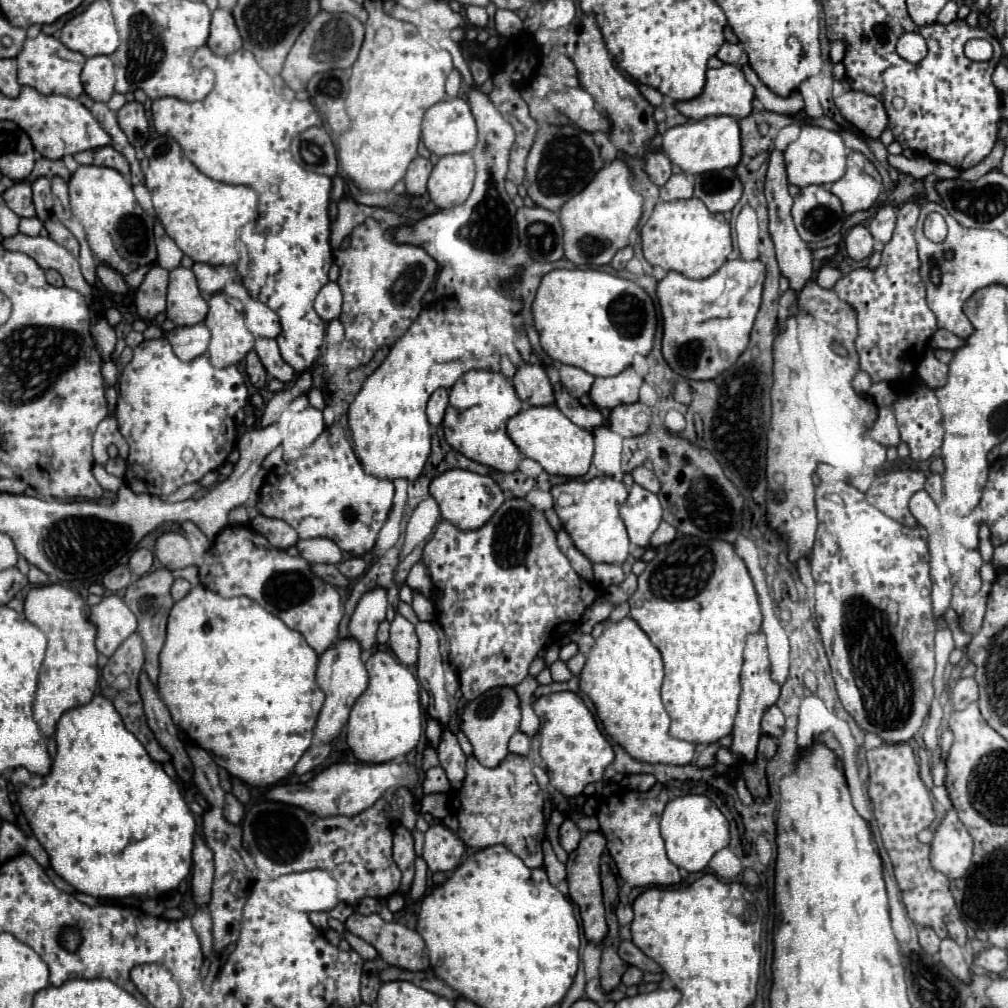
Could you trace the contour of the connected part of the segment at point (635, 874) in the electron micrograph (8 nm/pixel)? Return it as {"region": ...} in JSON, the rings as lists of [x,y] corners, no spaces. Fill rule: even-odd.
{"region":[[[656,783],[646,793],[628,791],[611,796],[610,801],[599,805],[597,819],[622,881],[630,887],[670,887],[680,883],[680,871],[666,857],[664,841],[660,837],[660,817],[668,803],[668,789]]]}

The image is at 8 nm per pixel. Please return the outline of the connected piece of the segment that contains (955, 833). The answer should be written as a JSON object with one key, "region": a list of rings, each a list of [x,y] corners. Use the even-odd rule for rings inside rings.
{"region":[[[950,809],[934,833],[930,861],[934,869],[944,873],[948,879],[960,879],[972,863],[970,857],[972,837],[960,823],[956,811]]]}

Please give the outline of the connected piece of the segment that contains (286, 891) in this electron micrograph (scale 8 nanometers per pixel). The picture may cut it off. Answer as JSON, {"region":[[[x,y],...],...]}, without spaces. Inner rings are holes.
{"region":[[[324,869],[282,875],[268,883],[268,893],[296,911],[332,911],[338,899],[338,885]]]}

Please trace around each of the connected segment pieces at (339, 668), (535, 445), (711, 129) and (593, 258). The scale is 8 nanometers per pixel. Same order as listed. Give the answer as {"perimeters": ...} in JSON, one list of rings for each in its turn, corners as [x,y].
{"perimeters":[[[[346,637],[346,639],[340,639],[338,643],[334,643],[330,649],[326,649],[318,661],[316,681],[318,681],[318,687],[326,695],[326,701],[324,701],[324,707],[318,715],[318,723],[314,727],[314,739],[318,743],[330,743],[340,733],[344,723],[348,721],[354,701],[364,693],[364,689],[368,685],[360,643],[352,637]]],[[[556,405],[528,407],[520,411],[508,421],[508,435],[516,443],[516,447],[522,451],[522,455],[538,461],[542,469],[550,475],[582,477],[590,469],[592,455],[594,455],[592,433],[574,425]]],[[[718,115],[718,117],[706,117],[702,121],[672,127],[662,135],[662,151],[670,157],[674,165],[678,165],[684,173],[690,175],[736,167],[738,161],[742,159],[738,119],[728,115]]],[[[614,159],[604,165],[582,193],[570,197],[558,211],[564,227],[564,255],[576,265],[606,265],[618,249],[630,243],[632,229],[642,217],[644,197],[634,189],[634,175],[626,161]]]]}

